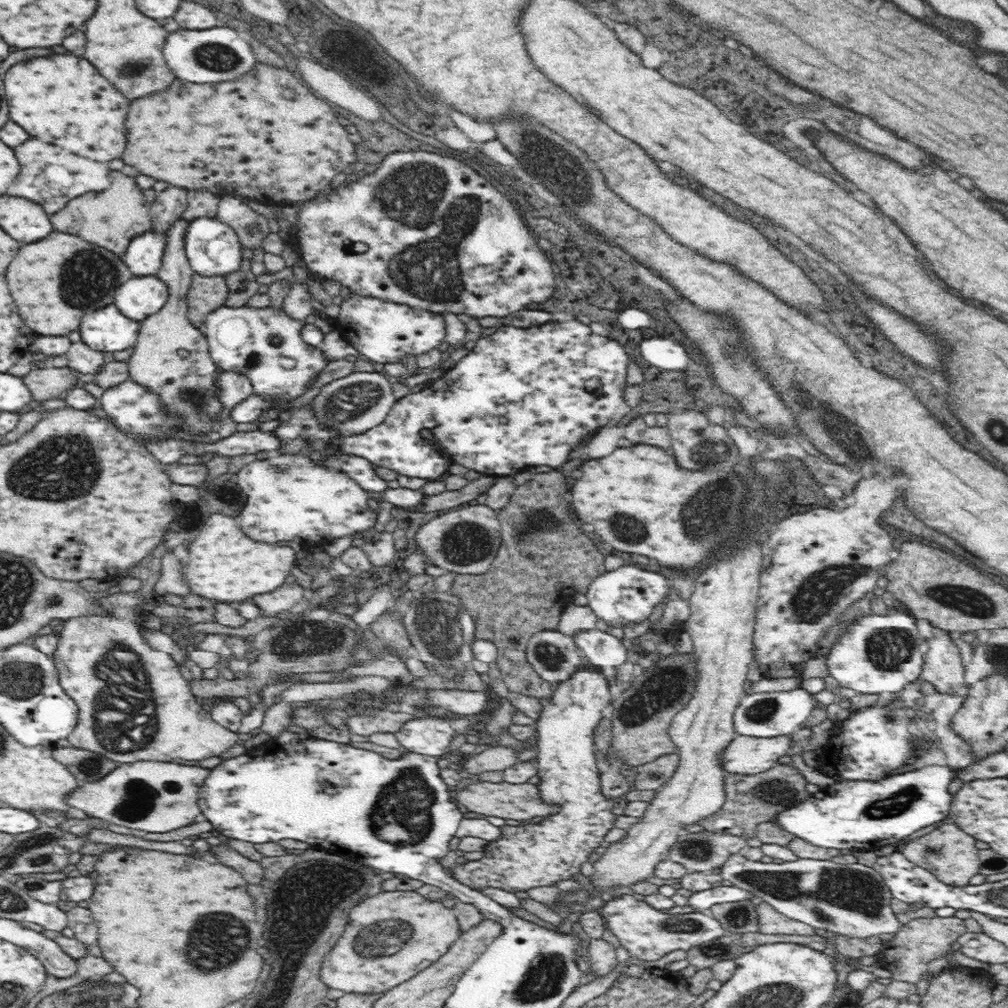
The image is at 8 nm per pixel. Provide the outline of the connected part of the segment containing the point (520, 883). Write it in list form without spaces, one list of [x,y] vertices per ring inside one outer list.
[[[582,663],[571,678],[556,683],[553,690],[535,726],[536,761],[541,800],[557,811],[545,816],[540,824],[503,826],[500,838],[489,841],[488,848],[483,850],[486,854],[482,860],[452,868],[453,877],[469,888],[526,891],[569,880],[580,872],[580,864],[600,846],[606,832],[614,828],[614,801],[600,794],[600,776],[596,770],[599,760],[593,741],[595,728],[603,718],[602,710],[612,703],[608,679],[600,666]]]

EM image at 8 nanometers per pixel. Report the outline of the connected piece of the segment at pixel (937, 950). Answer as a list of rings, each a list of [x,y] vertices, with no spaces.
[[[956,917],[918,918],[901,926],[894,940],[884,943],[878,954],[885,954],[889,959],[889,969],[895,980],[912,984],[918,983],[927,973],[928,962],[936,958],[946,957],[950,953],[950,945],[967,932],[964,920]]]

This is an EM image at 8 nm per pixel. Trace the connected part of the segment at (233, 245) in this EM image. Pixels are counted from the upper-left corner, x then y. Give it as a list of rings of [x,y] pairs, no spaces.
[[[198,218],[192,221],[185,234],[185,251],[194,273],[202,276],[225,276],[236,272],[242,262],[242,247],[234,229],[216,218]]]

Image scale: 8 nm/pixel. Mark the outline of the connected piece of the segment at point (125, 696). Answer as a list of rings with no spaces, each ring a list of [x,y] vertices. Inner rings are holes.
[[[135,592],[114,594],[100,600],[102,608],[110,612],[108,618],[103,615],[88,615],[63,622],[56,650],[50,656],[55,662],[60,686],[78,707],[75,729],[67,738],[70,746],[108,756],[110,760],[122,764],[138,760],[172,762],[174,758],[204,760],[220,756],[222,752],[238,744],[238,733],[224,728],[212,718],[211,711],[202,708],[202,701],[193,695],[191,686],[184,680],[177,662],[167,652],[151,647],[147,639],[140,634],[138,625],[134,622],[136,614],[140,614],[140,610],[136,608],[138,602],[140,600]],[[108,698],[116,698],[120,706],[112,706]],[[124,702],[128,704],[128,708],[122,708]]]

